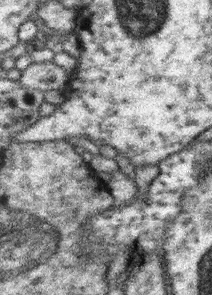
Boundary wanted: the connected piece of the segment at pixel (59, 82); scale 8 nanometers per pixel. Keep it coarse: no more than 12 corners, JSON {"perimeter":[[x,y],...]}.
{"perimeter":[[51,62],[20,71],[19,86],[63,91],[72,74]]}

